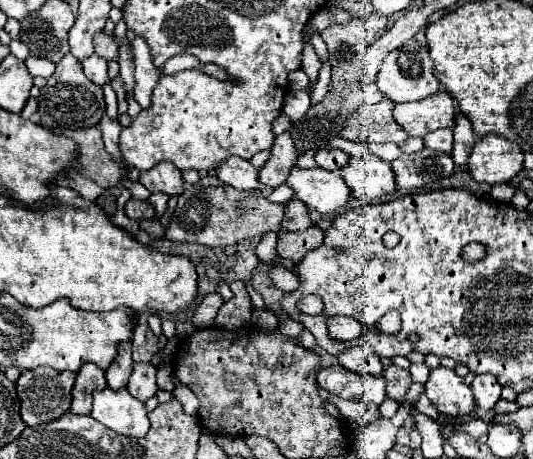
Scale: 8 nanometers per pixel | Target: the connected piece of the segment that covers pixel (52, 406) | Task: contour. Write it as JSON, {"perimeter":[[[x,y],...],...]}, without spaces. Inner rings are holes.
{"perimeter":[[[34,368],[34,370],[24,370],[16,382],[16,392],[22,402],[20,414],[26,426],[38,426],[50,420],[60,418],[64,412],[68,412],[70,402],[72,402],[72,386],[76,380],[76,372],[58,372],[52,368]]]}

